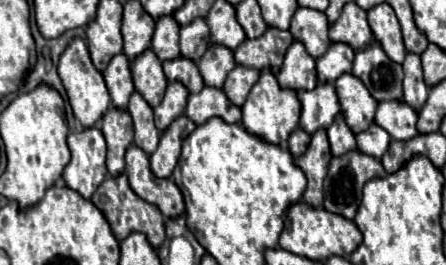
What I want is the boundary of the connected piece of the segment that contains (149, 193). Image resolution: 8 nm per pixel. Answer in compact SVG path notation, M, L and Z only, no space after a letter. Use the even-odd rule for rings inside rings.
M135 144L127 150L125 174L131 190L145 202L157 206L165 218L177 218L185 214L185 202L171 178L155 178L149 168L149 156Z

